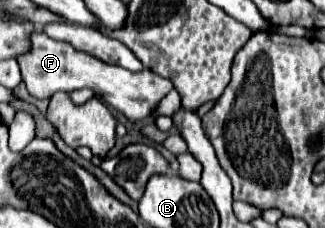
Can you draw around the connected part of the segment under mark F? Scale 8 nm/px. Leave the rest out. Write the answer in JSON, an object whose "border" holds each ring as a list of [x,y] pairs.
{"border":[[[34,31],[30,35],[30,51],[18,55],[16,61],[20,65],[22,81],[26,83],[26,89],[32,97],[50,99],[56,91],[72,93],[76,89],[90,87],[96,91],[100,99],[104,99],[114,109],[122,111],[130,121],[148,117],[156,103],[172,89],[172,83],[168,79],[156,77],[156,73],[148,69],[144,69],[144,73],[128,73],[126,69],[120,69],[116,65],[104,65],[104,61],[88,53],[82,53],[68,43],[56,41],[40,31]]]}

